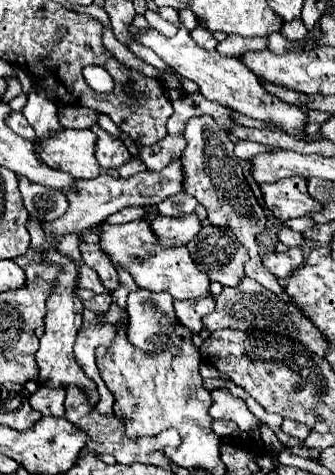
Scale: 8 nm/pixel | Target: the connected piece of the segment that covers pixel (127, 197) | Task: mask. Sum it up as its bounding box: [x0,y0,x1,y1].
[44,160,184,238]

